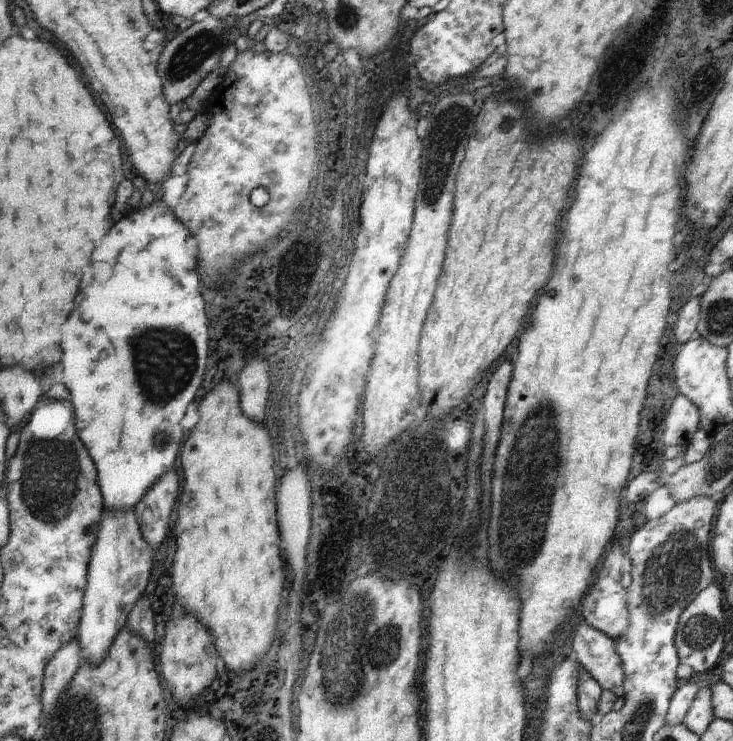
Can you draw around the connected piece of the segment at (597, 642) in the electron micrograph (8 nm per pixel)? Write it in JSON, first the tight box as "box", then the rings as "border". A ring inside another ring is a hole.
{"box":[569,621,623,698],"border":[[[585,621],[580,622],[570,638],[569,650],[603,690],[608,690],[617,698],[623,697],[623,667],[611,637]]]}

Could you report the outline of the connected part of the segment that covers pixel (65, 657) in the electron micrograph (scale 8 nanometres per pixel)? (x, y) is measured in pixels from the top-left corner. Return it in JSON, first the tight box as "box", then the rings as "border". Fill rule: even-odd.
{"box":[41,638,82,720],"border":[[[72,638],[58,649],[52,660],[46,664],[41,694],[44,720],[50,720],[58,698],[70,686],[70,680],[74,678],[82,660],[78,638]]]}

